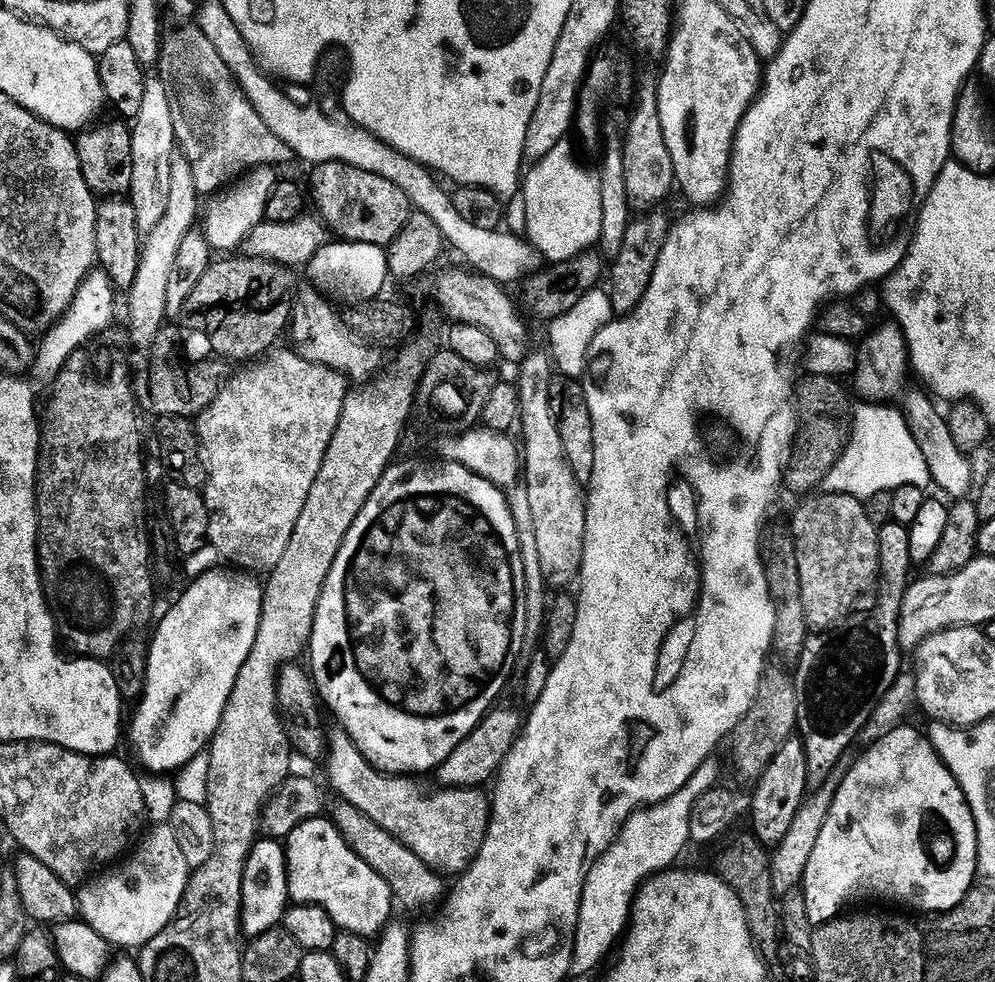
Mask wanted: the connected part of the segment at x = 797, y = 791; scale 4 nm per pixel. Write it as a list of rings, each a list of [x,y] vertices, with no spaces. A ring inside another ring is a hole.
[[[799,738],[787,740],[774,754],[766,770],[755,781],[756,793],[752,796],[752,828],[755,839],[765,846],[775,846],[786,838],[798,810],[809,795],[808,771],[806,770],[806,750],[804,741]]]

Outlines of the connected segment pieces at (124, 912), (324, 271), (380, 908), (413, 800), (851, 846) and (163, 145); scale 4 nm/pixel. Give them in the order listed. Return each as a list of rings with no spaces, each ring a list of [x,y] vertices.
[[[156,826],[151,830],[148,837],[145,835],[139,841],[140,849],[138,844],[135,851],[112,870],[117,872],[97,875],[79,889],[78,912],[83,923],[102,934],[109,945],[139,950],[149,944],[176,917],[188,890],[190,869],[178,846],[178,838],[174,838],[174,830],[170,826]]]
[[[329,242],[325,244],[322,250],[318,250],[318,254],[314,254],[314,258],[306,266],[306,273],[308,272],[307,283],[315,288],[321,296],[335,302],[337,305],[340,303],[348,304],[347,306],[359,306],[369,304],[371,300],[377,299],[383,293],[380,291],[383,290],[384,283],[390,280],[387,251],[379,244],[336,243],[340,244]]]
[[[321,818],[302,822],[286,837],[286,855],[288,858],[288,894],[295,903],[322,906],[322,910],[326,910],[326,914],[334,918],[337,929],[353,932],[359,936],[376,938],[388,927],[393,919],[394,897],[391,886],[345,842],[344,835],[336,829],[331,819]]]
[[[340,726],[327,733],[327,760],[328,780],[343,803],[362,810],[366,818],[374,818],[382,830],[394,834],[398,842],[414,850],[414,854],[431,866],[433,872],[467,872],[488,830],[490,804],[486,796],[484,800],[483,791],[439,790],[433,796],[424,797],[419,786],[412,781],[415,779],[375,768]]]
[[[901,726],[895,728],[879,743],[871,745],[864,758],[852,770],[844,775],[843,782],[836,792],[834,802],[830,806],[830,814],[826,818],[826,826],[822,826],[822,834],[818,834],[818,846],[814,846],[814,854],[810,854],[810,864],[806,868],[802,887],[806,894],[806,914],[810,914],[813,926],[828,924],[837,919],[851,904],[860,904],[863,900],[881,900],[884,904],[901,904],[904,908],[917,908],[920,914],[943,914],[956,908],[966,898],[966,894],[974,887],[978,880],[976,870],[976,855],[978,842],[976,841],[976,823],[972,817],[970,806],[964,797],[964,791],[958,786],[954,774],[940,761],[940,755],[934,750],[932,741],[923,731],[916,728]]]
[[[160,78],[148,80],[146,99],[142,102],[142,114],[131,125],[134,146],[134,182],[130,199],[138,214],[141,229],[155,226],[166,212],[166,202],[170,202],[170,166],[177,155],[178,147],[174,134],[174,123],[170,116],[168,88]]]

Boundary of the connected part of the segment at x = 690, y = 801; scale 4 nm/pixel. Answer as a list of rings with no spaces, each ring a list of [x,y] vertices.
[[[710,759],[701,766],[694,778],[678,792],[663,803],[638,811],[628,819],[619,836],[608,847],[604,855],[596,859],[596,864],[588,870],[590,890],[598,890],[600,906],[606,906],[604,918],[618,916],[620,925],[627,929],[632,915],[632,906],[636,902],[636,893],[640,891],[645,880],[663,870],[673,867],[672,864],[684,852],[684,847],[691,841],[691,824],[698,805],[713,791],[716,775],[720,768],[715,759]]]

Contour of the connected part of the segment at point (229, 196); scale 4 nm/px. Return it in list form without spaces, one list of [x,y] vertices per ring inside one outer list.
[[[257,167],[239,177],[231,186],[216,192],[207,202],[208,209],[202,212],[202,233],[209,249],[216,254],[232,254],[245,243],[248,235],[259,224],[265,223],[266,202],[278,179],[275,167]]]

